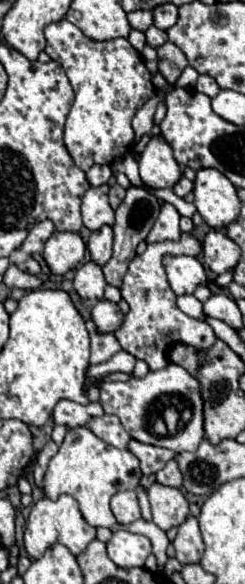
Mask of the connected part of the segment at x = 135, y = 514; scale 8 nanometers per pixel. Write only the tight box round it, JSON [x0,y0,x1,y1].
[112,491,140,523]

